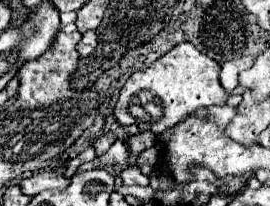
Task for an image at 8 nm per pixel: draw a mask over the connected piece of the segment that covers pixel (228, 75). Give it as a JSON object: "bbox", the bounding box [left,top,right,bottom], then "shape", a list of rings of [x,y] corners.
{"bbox":[220,57,254,93],"shape":[[[240,57],[240,59],[230,59],[228,63],[222,65],[220,83],[226,89],[226,93],[236,91],[236,87],[238,87],[238,73],[248,69],[248,67],[252,67],[252,63],[254,63],[254,57]]]}

